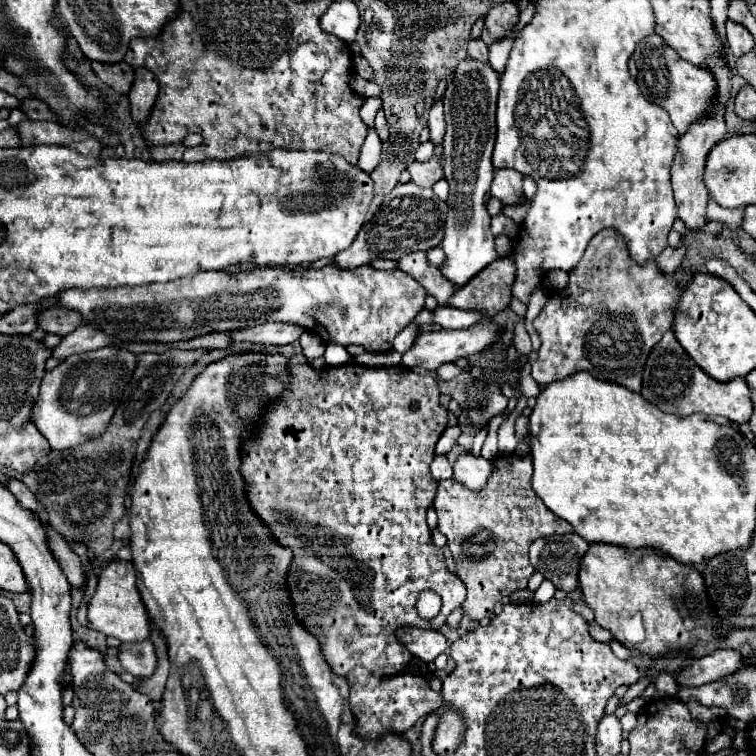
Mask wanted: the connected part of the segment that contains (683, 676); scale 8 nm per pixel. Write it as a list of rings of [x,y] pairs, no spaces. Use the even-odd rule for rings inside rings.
[[[721,649],[713,655],[695,659],[687,669],[681,669],[675,679],[683,687],[699,687],[711,681],[719,681],[735,669],[743,667],[743,657],[737,651]]]

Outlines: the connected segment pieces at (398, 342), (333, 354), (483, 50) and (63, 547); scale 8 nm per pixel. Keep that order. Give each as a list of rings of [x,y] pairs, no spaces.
[[[411,322],[405,329],[401,330],[393,341],[393,349],[401,354],[406,352],[412,346],[417,335],[417,327],[417,324]]]
[[[327,343],[323,359],[327,361],[328,366],[339,366],[349,363],[352,360],[352,356],[345,347],[337,343]]]
[[[471,39],[469,41],[469,57],[475,59],[475,61],[485,61],[489,63],[489,57],[487,57],[487,47],[481,39]]]
[[[47,527],[47,535],[49,535],[49,545],[51,545],[51,551],[55,553],[63,573],[67,575],[69,583],[77,589],[85,589],[87,585],[87,579],[83,575],[83,565],[81,565],[81,559],[77,557],[77,553],[71,551],[71,547],[65,543],[65,539],[55,533],[51,527]]]

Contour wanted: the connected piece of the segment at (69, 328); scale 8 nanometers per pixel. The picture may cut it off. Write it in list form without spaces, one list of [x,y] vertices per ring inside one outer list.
[[[51,307],[45,309],[45,313],[39,313],[39,327],[45,329],[47,333],[55,335],[69,335],[73,333],[79,325],[83,325],[83,317],[75,313],[75,309],[65,309],[65,307]]]

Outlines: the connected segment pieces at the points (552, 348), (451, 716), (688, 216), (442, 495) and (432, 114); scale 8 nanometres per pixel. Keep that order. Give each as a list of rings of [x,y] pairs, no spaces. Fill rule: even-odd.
[[[603,229],[591,239],[579,265],[569,271],[569,285],[553,293],[537,319],[533,319],[543,345],[537,353],[537,363],[531,365],[531,375],[541,387],[547,387],[549,383],[565,379],[573,373],[589,371],[595,379],[617,383],[639,393],[645,361],[651,349],[661,341],[663,333],[673,325],[677,301],[679,289],[671,275],[663,275],[655,261],[649,261],[643,267],[633,263],[623,237],[619,237],[613,229]]]
[[[447,713],[445,721],[439,725],[439,731],[435,735],[435,749],[439,753],[451,753],[459,741],[461,741],[461,731],[463,729],[463,719],[457,713]]]
[[[709,57],[707,59],[709,71],[713,73],[715,81],[717,81],[717,103],[711,111],[711,115],[699,123],[693,125],[693,129],[689,129],[685,135],[681,135],[679,139],[679,149],[673,161],[673,169],[671,169],[671,181],[673,181],[673,191],[675,191],[675,201],[677,201],[677,211],[679,211],[679,219],[687,225],[687,229],[691,231],[699,231],[705,223],[705,211],[707,211],[707,201],[709,201],[709,191],[705,189],[705,181],[703,181],[703,171],[705,171],[705,159],[709,155],[709,149],[713,149],[713,145],[717,145],[717,141],[727,137],[727,127],[725,127],[725,105],[729,99],[729,91],[731,91],[731,79],[733,79],[733,71],[725,65],[725,61],[721,57]]]
[[[499,453],[493,459],[493,473],[489,475],[489,487],[481,491],[465,489],[465,485],[457,483],[455,479],[439,481],[439,491],[437,491],[433,507],[439,517],[439,531],[447,535],[447,545],[457,565],[457,577],[467,587],[467,597],[461,603],[461,609],[471,621],[491,617],[497,601],[501,601],[503,597],[509,597],[513,591],[527,587],[529,577],[535,573],[529,561],[529,545],[535,539],[551,537],[551,535],[565,535],[573,531],[573,527],[567,521],[551,513],[545,507],[545,503],[535,495],[535,491],[531,489],[531,475],[533,475],[533,463],[529,455],[519,457],[515,453]]]
[[[435,103],[429,109],[429,141],[431,143],[443,143],[445,135],[445,121],[443,121],[443,105]]]

